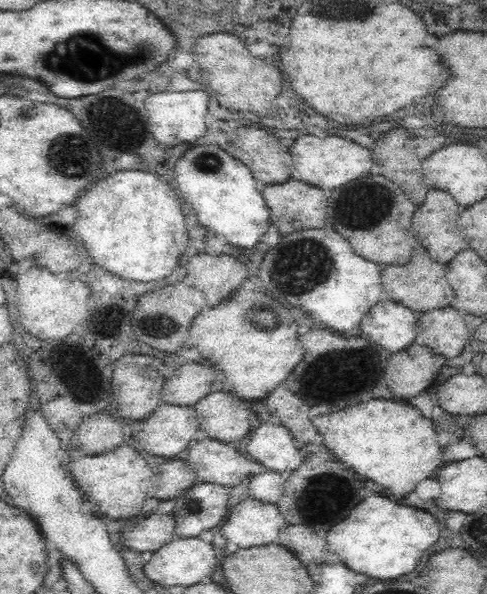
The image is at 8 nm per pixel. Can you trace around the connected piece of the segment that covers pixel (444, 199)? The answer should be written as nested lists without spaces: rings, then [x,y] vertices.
[[[432,187],[427,191],[425,201],[419,204],[412,217],[412,233],[415,240],[425,248],[437,262],[446,264],[461,251],[467,242],[459,227],[459,215],[463,208],[453,196],[442,189]]]

